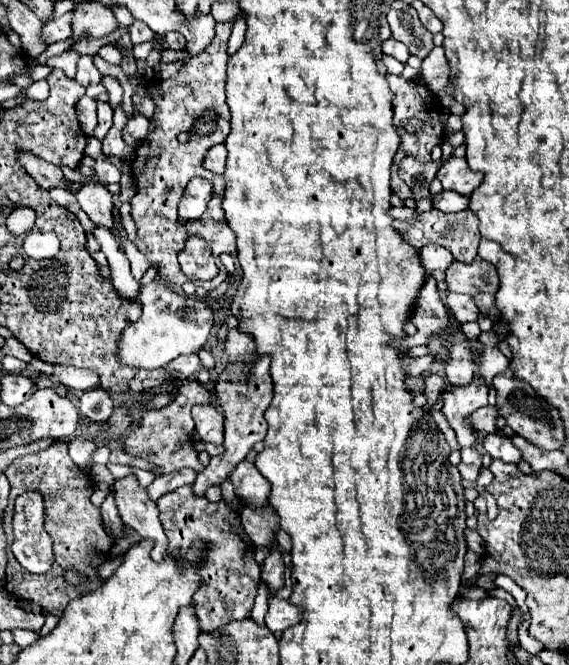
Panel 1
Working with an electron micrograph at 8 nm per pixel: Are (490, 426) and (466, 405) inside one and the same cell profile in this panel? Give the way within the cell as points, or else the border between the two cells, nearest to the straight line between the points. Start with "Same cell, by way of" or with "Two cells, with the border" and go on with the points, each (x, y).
Two cells, with the border (478, 432), (472, 427), (471, 423), (467, 422), (467, 418), (488, 404)

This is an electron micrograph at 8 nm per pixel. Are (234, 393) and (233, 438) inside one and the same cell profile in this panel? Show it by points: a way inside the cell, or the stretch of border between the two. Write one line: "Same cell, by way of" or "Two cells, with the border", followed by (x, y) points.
Same cell, by way of (231, 416)

